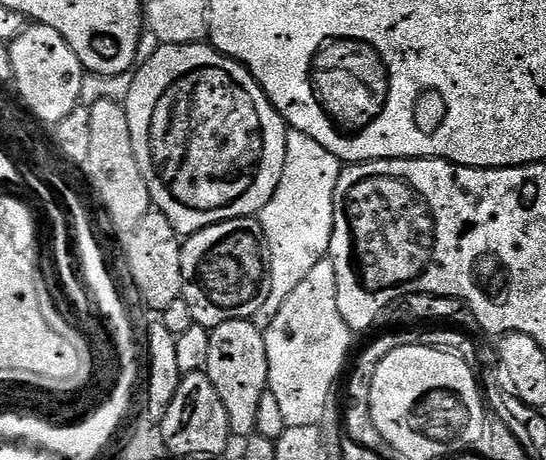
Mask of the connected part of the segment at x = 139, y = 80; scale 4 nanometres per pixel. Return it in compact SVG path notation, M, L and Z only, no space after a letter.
M195 45L193 47L159 46L155 55L145 60L147 63L136 74L133 74L132 89L124 101L128 117L128 133L132 133L132 153L136 153L136 165L140 165L140 173L144 177L144 185L148 185L150 202L173 225L179 236L189 237L197 231L223 223L229 219L249 219L257 216L272 201L276 193L276 185L280 185L280 177L284 173L284 153L286 152L286 133L288 124L270 103L264 89L243 63L229 59L217 51L213 45Z

